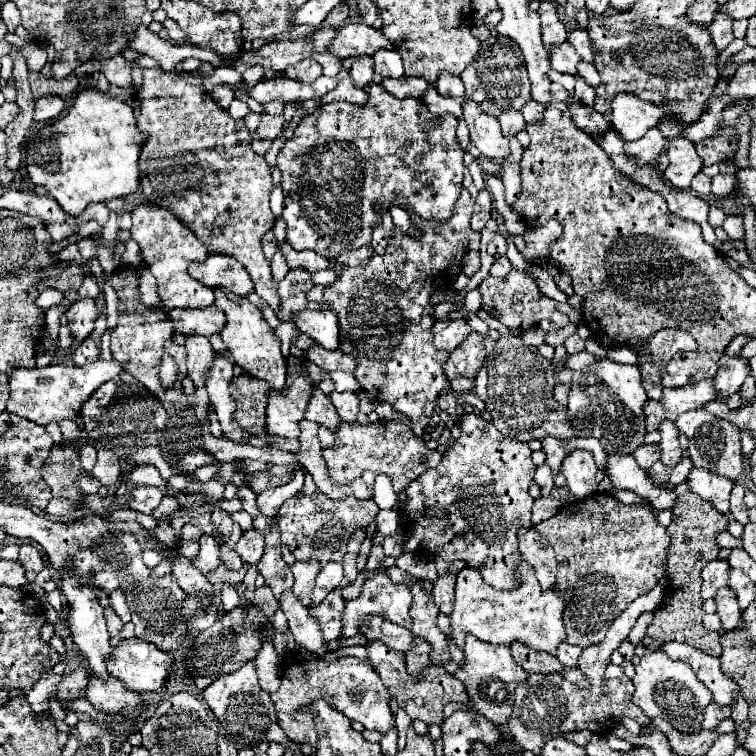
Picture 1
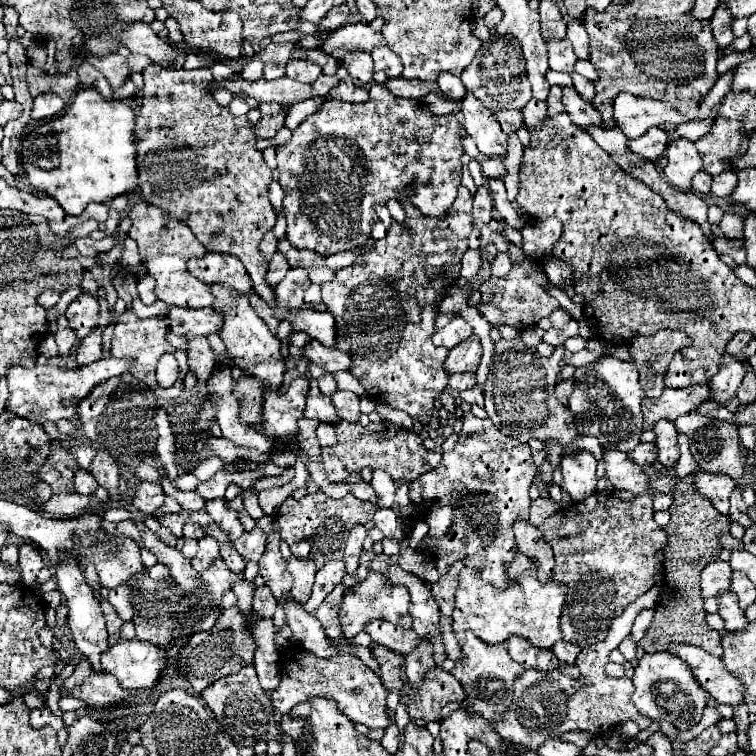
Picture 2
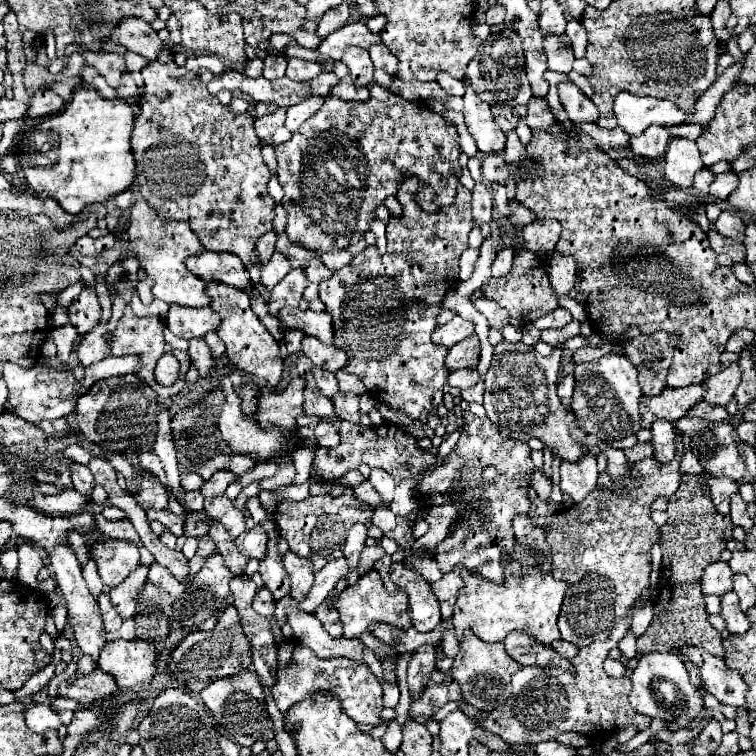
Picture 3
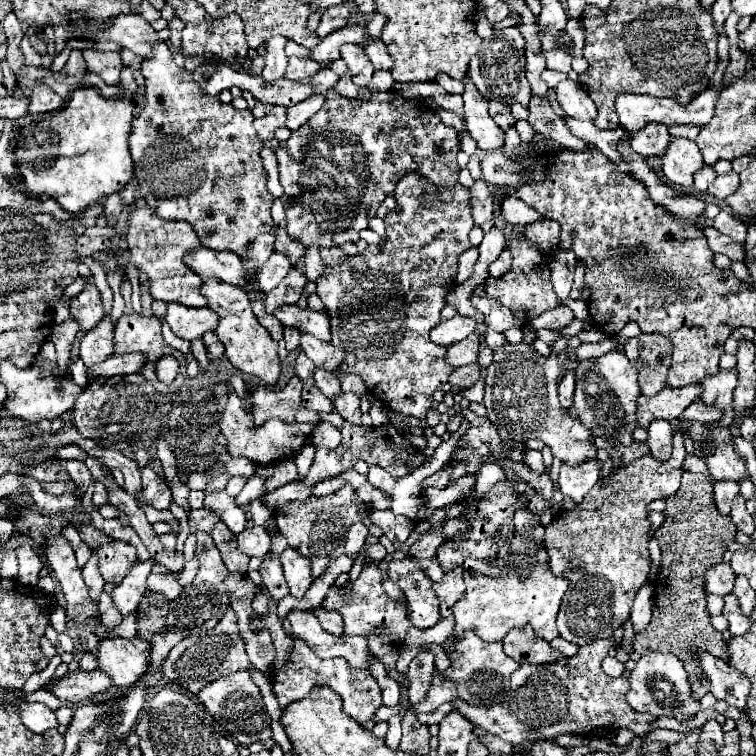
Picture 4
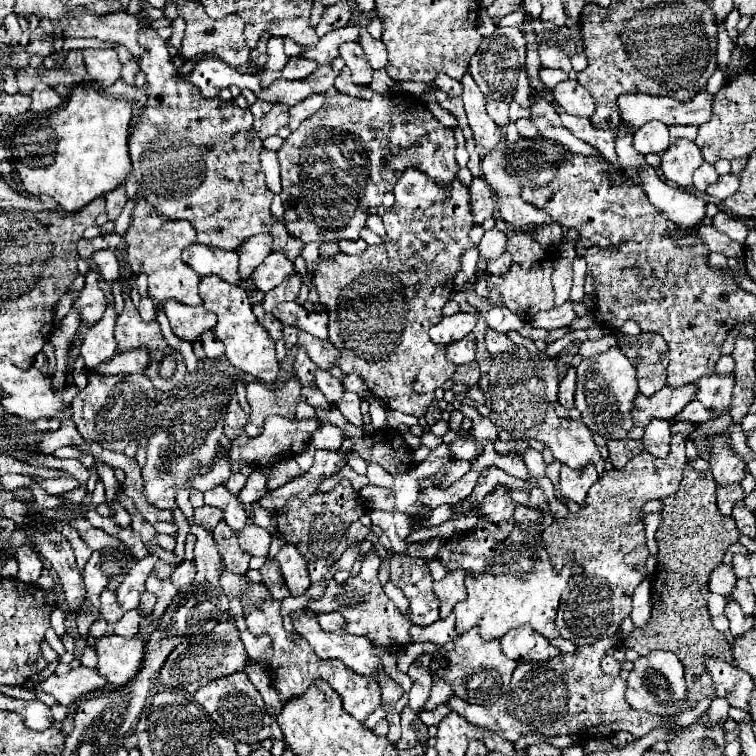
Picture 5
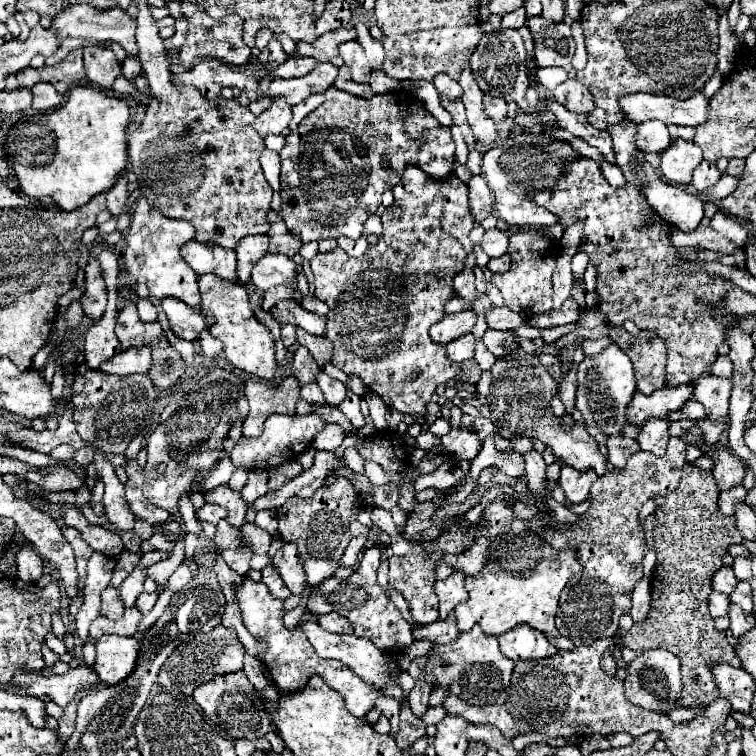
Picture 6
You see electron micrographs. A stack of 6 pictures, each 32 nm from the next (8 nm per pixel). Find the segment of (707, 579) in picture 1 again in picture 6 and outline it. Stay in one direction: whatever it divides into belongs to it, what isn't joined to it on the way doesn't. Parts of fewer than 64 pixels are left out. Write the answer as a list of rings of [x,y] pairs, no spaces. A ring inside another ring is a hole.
[[[722,566],[722,568],[716,572],[716,576],[712,578],[712,588],[714,588],[716,592],[730,594],[730,592],[736,588],[736,584],[738,584],[738,580],[736,580],[732,568],[726,568],[726,566]]]

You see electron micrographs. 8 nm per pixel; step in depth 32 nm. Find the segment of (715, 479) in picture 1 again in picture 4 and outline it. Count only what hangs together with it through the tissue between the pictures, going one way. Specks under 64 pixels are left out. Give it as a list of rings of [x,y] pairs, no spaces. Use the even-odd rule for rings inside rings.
[[[714,482],[714,502],[716,502],[716,508],[720,510],[720,514],[728,516],[732,500],[738,496],[740,496],[740,484]]]

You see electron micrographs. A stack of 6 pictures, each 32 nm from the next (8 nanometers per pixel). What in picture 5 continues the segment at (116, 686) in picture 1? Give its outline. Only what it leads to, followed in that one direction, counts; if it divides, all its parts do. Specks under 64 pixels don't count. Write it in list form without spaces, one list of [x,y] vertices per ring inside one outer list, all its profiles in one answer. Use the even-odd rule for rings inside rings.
[[[78,666],[64,676],[52,674],[48,678],[38,678],[32,692],[34,694],[46,692],[46,694],[54,696],[58,704],[68,706],[68,704],[72,704],[72,700],[80,700],[84,694],[104,688],[104,686],[106,686],[106,680],[96,670]]]

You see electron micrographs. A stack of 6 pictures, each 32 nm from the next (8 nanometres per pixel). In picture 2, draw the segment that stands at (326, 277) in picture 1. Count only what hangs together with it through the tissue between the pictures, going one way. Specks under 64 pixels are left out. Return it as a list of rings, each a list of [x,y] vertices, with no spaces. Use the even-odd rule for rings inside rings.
[[[312,266],[308,270],[308,274],[310,274],[310,282],[312,284],[324,284],[334,276],[334,272],[330,268],[326,268],[326,266]]]

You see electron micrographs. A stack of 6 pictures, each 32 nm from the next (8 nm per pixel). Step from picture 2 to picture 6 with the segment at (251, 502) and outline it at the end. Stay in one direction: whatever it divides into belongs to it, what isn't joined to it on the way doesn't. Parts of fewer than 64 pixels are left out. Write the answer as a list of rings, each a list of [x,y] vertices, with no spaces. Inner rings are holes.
[[[268,510],[258,512],[254,522],[256,522],[260,528],[264,528],[270,536],[276,536],[276,534],[278,534],[278,520],[276,520],[276,516],[274,516],[272,512],[268,512]]]

